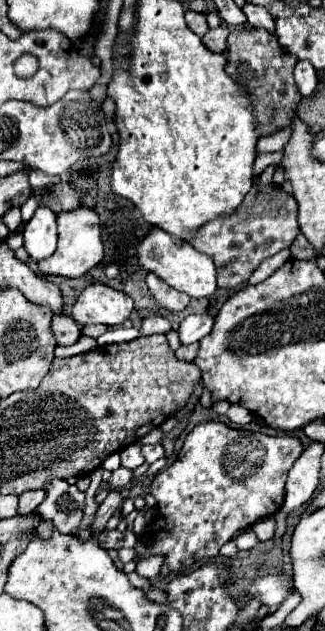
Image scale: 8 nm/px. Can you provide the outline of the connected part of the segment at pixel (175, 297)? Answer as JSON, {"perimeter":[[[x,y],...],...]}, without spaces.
{"perimeter":[[[148,273],[146,285],[148,285],[150,293],[154,295],[154,299],[158,301],[158,305],[164,307],[164,309],[168,309],[168,311],[180,313],[180,311],[184,311],[186,305],[190,303],[190,297],[188,297],[188,295],[182,295],[180,291],[172,289],[172,287],[166,285],[160,277],[156,277],[154,273]]]}

